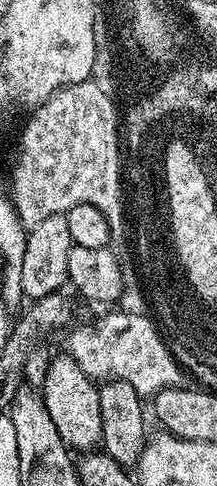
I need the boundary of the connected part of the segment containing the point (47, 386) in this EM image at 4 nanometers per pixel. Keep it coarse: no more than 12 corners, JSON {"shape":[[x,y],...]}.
{"shape":[[68,356],[39,393],[70,451],[101,441],[98,383]]}

